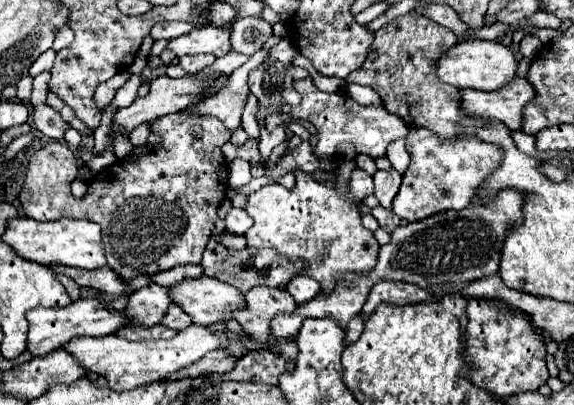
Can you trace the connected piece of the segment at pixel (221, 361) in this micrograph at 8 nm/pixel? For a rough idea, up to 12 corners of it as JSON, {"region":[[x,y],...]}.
{"region":[[226,350],[208,352],[198,362],[174,372],[168,380],[224,374],[238,358]]}

